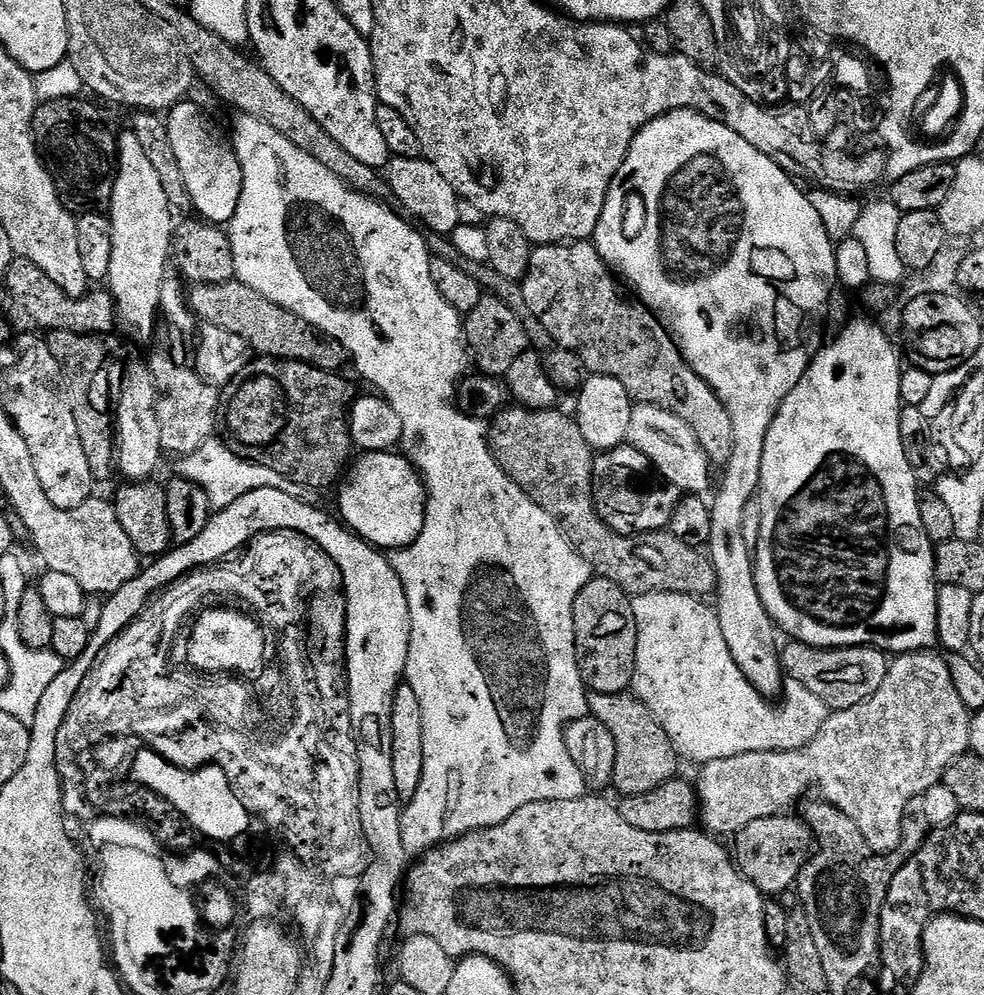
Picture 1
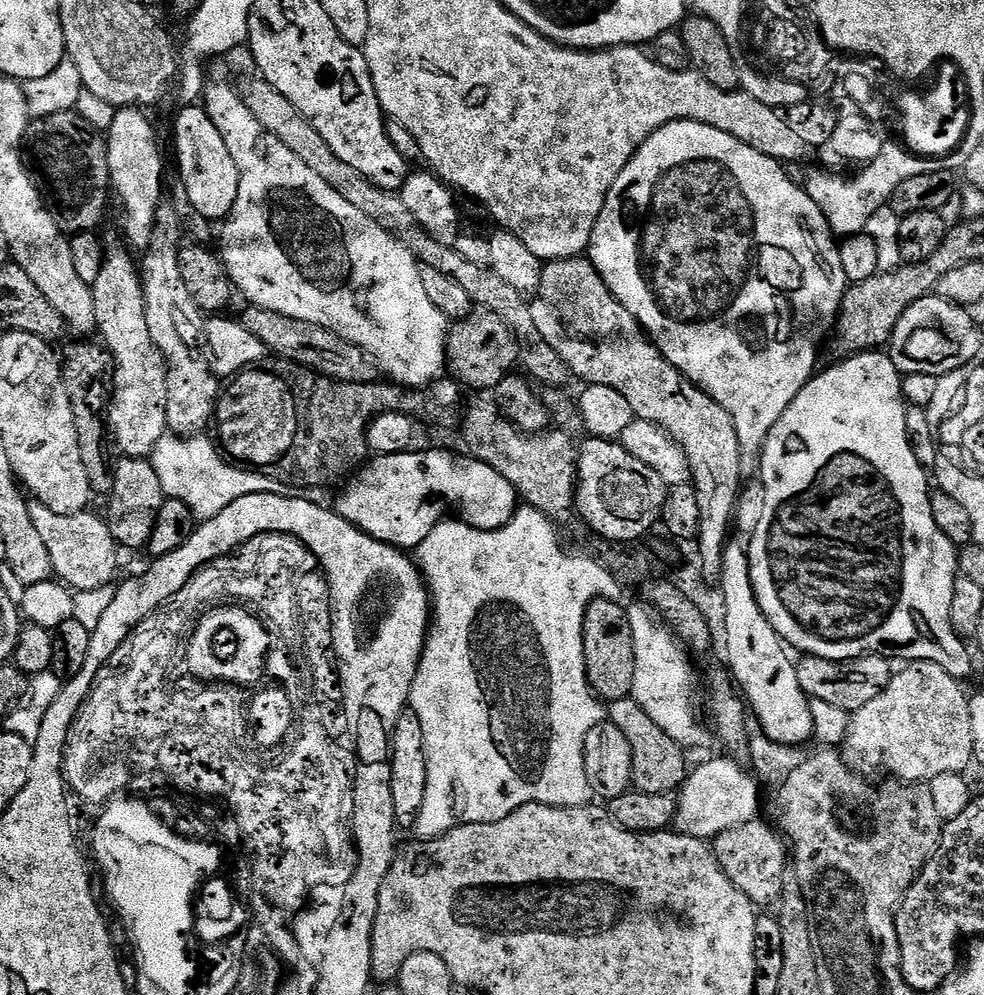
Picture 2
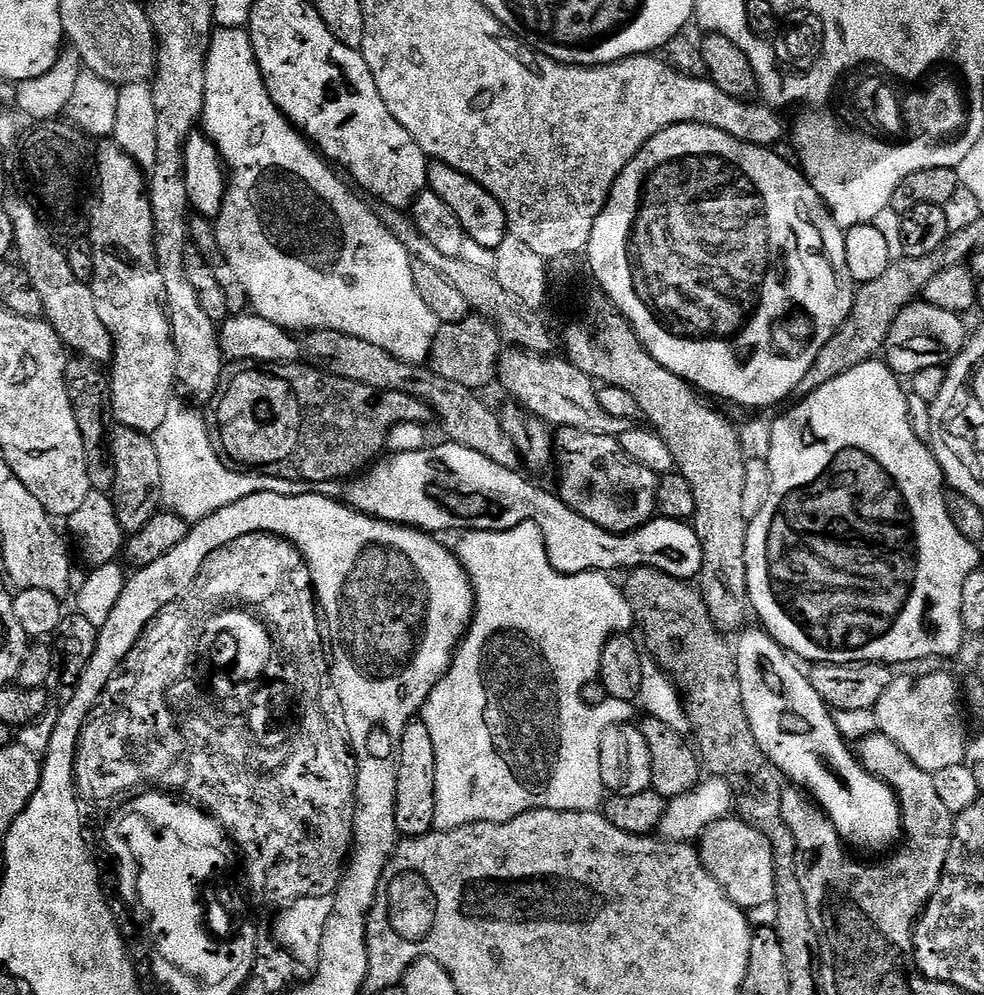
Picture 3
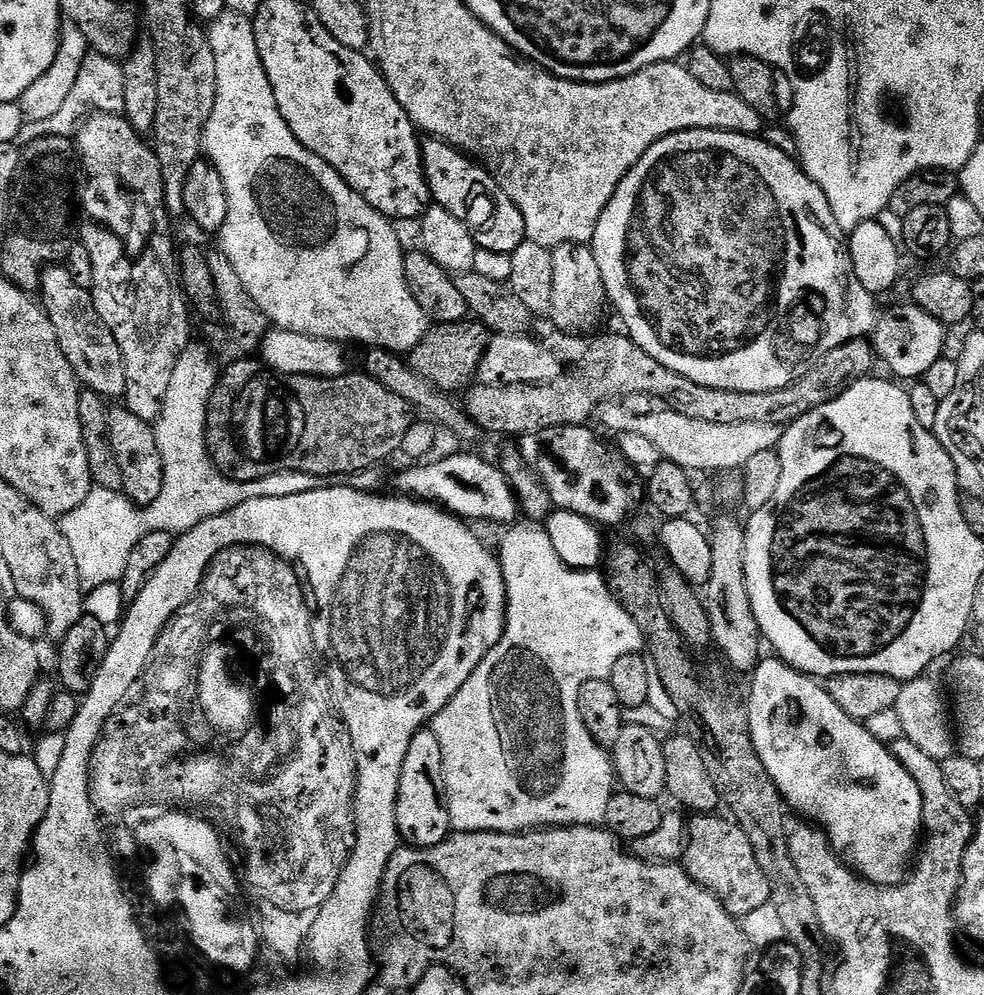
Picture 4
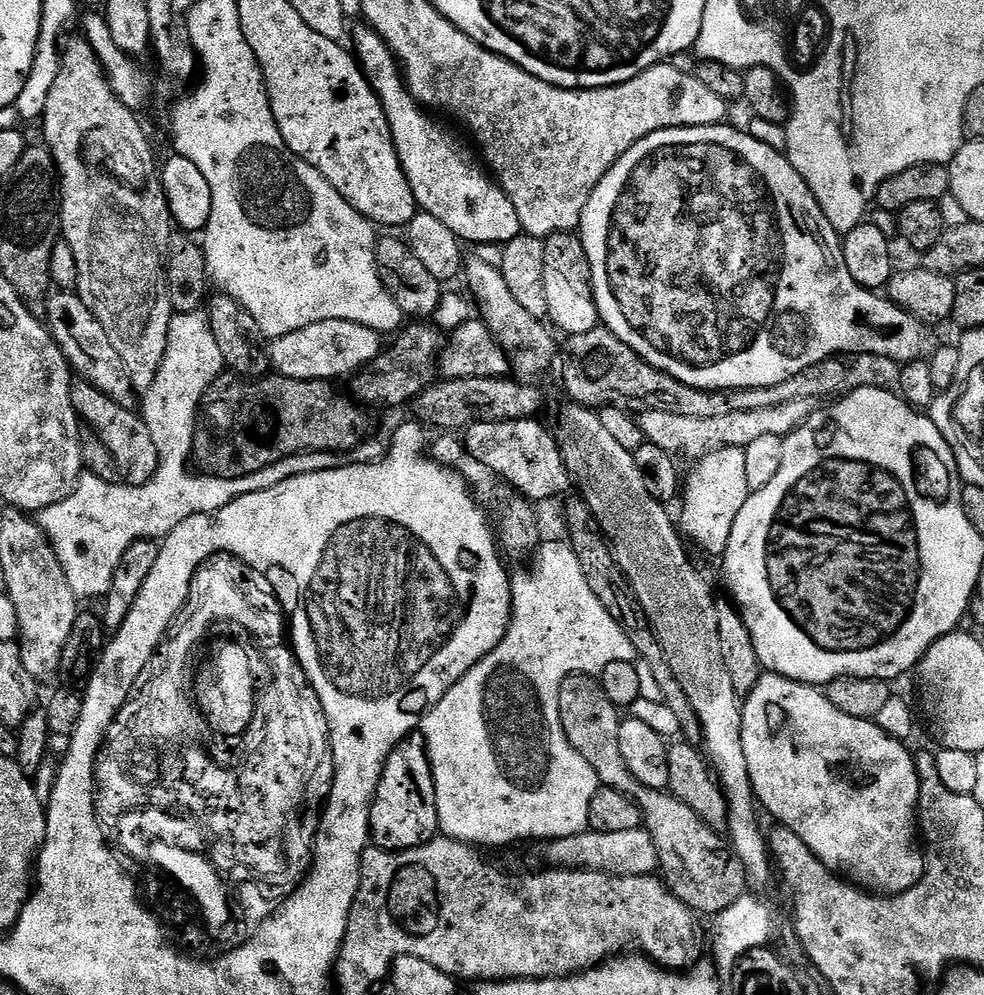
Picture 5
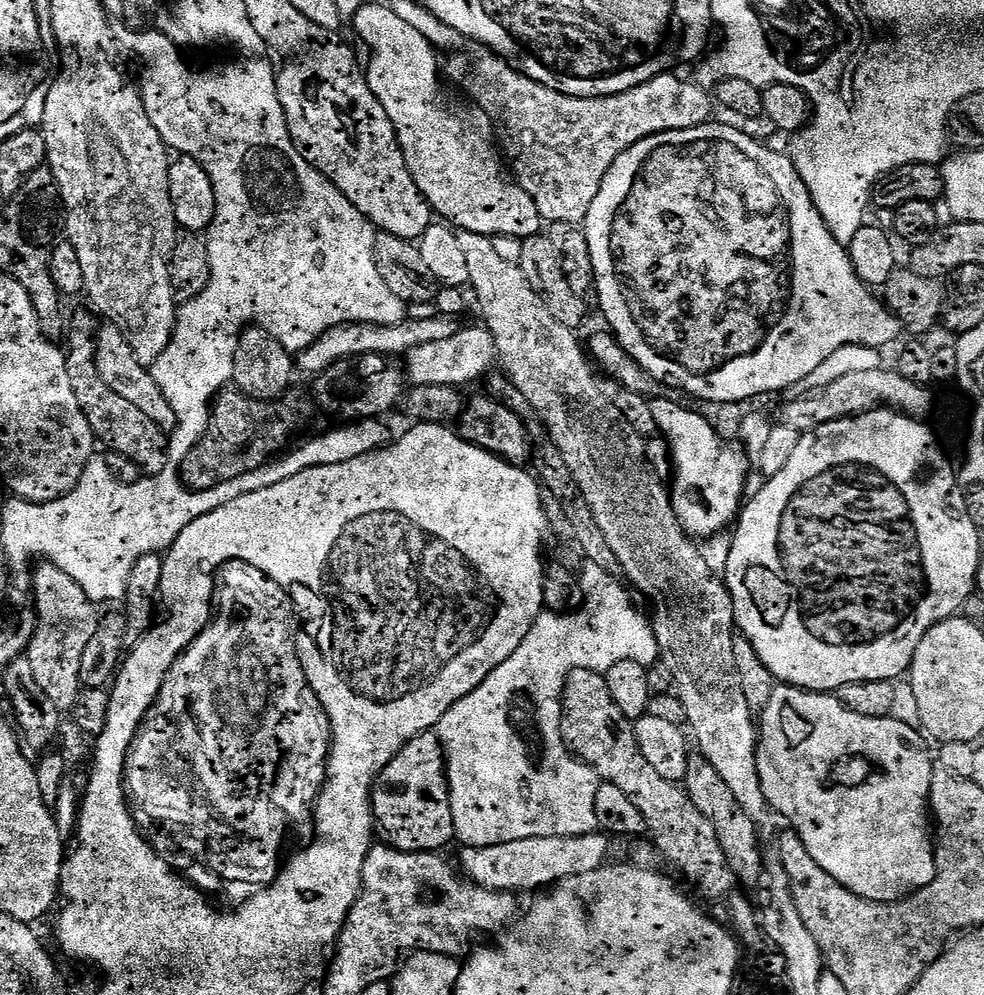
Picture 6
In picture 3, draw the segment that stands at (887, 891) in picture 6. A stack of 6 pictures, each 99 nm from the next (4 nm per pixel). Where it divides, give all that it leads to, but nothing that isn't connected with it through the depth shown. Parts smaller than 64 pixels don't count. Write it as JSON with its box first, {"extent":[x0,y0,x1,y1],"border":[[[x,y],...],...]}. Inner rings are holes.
{"extent":[734,627,902,853],"border":[[[759,627],[751,628],[739,633],[740,641],[735,641],[734,651],[738,678],[742,686],[742,702],[746,706],[746,718],[750,718],[750,730],[754,730],[754,738],[758,738],[762,754],[766,754],[768,761],[782,774],[785,781],[807,792],[820,805],[820,809],[836,827],[845,845],[852,847],[853,844],[864,852],[887,853],[902,836],[900,801],[892,787],[877,776],[870,775],[860,763],[857,753],[848,749],[851,748],[849,741],[840,735],[835,715],[828,705],[822,702],[822,698],[818,698],[818,690],[810,686],[802,668],[800,672],[801,665],[785,652],[783,646],[773,640],[767,631]]]}

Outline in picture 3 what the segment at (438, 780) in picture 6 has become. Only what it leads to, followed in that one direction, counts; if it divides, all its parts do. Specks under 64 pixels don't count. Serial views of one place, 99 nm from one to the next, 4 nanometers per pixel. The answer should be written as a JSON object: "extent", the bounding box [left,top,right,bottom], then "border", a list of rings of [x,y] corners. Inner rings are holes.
{"extent":[396,718,436,837],"border":[[[413,718],[406,726],[406,730],[402,730],[396,754],[396,831],[401,837],[427,836],[433,831],[432,823],[436,813],[435,769],[434,741],[430,738],[430,730],[426,730],[426,722],[422,718]]]}

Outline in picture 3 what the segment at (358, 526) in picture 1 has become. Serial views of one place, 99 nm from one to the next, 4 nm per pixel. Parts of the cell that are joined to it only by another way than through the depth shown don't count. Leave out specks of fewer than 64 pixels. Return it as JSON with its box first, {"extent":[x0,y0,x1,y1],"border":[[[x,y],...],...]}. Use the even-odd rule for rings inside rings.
{"extent":[342,443,702,582],"border":[[[443,443],[437,448],[429,446],[414,454],[393,452],[377,459],[363,474],[347,481],[348,489],[342,495],[343,503],[364,516],[373,516],[376,520],[385,520],[391,524],[402,524],[406,528],[419,528],[421,532],[429,534],[452,532],[455,528],[474,532],[501,532],[519,524],[536,524],[544,539],[550,566],[567,576],[583,572],[616,574],[619,568],[653,568],[662,574],[670,574],[670,578],[685,582],[695,581],[699,577],[702,570],[702,542],[691,523],[657,515],[632,532],[602,530],[602,526],[594,526],[594,522],[582,518],[582,514],[566,506],[555,491],[547,492],[531,484],[523,476],[523,471],[498,466],[498,462],[490,462],[490,458],[478,454],[478,450],[470,450],[461,444]]]}

